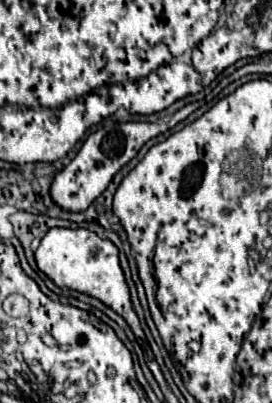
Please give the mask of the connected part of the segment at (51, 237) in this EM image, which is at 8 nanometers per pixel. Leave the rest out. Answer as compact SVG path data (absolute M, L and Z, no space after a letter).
M53 228L43 236L39 248L35 250L35 260L39 270L43 270L59 288L71 288L101 300L103 304L113 308L119 316L123 316L131 326L131 330L135 332L135 336L141 338L143 330L139 326L137 314L133 312L129 286L119 266L119 250L111 240L103 240L87 228L75 228L75 230Z

